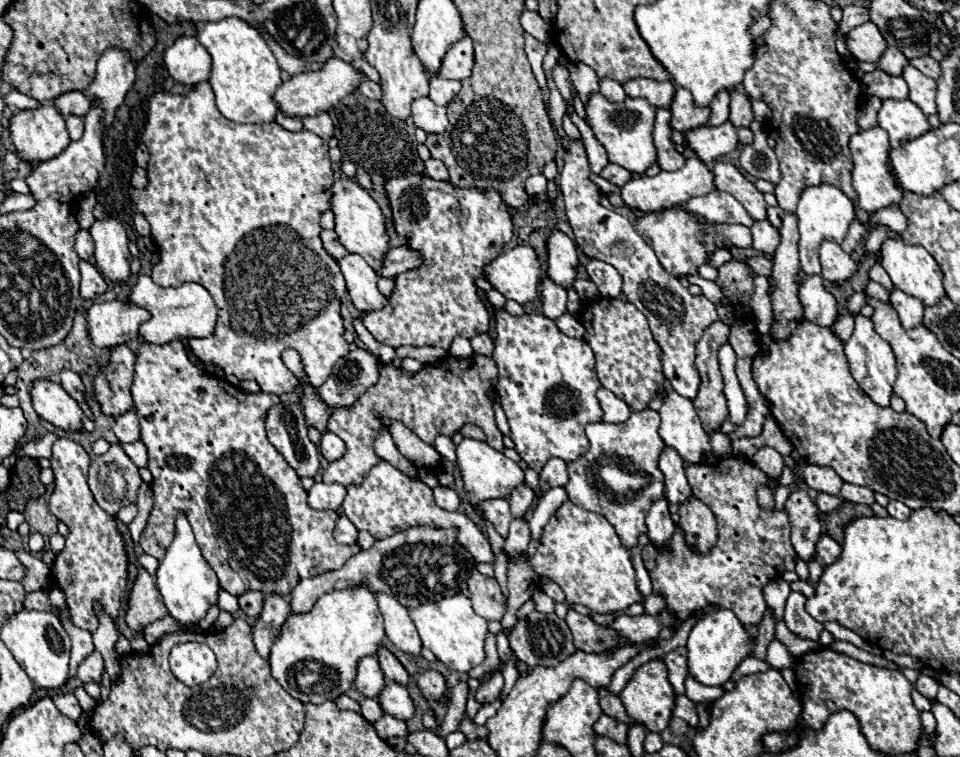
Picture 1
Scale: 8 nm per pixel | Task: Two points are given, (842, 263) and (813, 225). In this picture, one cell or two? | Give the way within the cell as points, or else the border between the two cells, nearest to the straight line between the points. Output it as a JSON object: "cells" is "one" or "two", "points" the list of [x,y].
{"cells":"two","points":[[821,274],[821,265],[819,260],[820,243],[823,243],[824,241],[833,241],[840,244]]}

